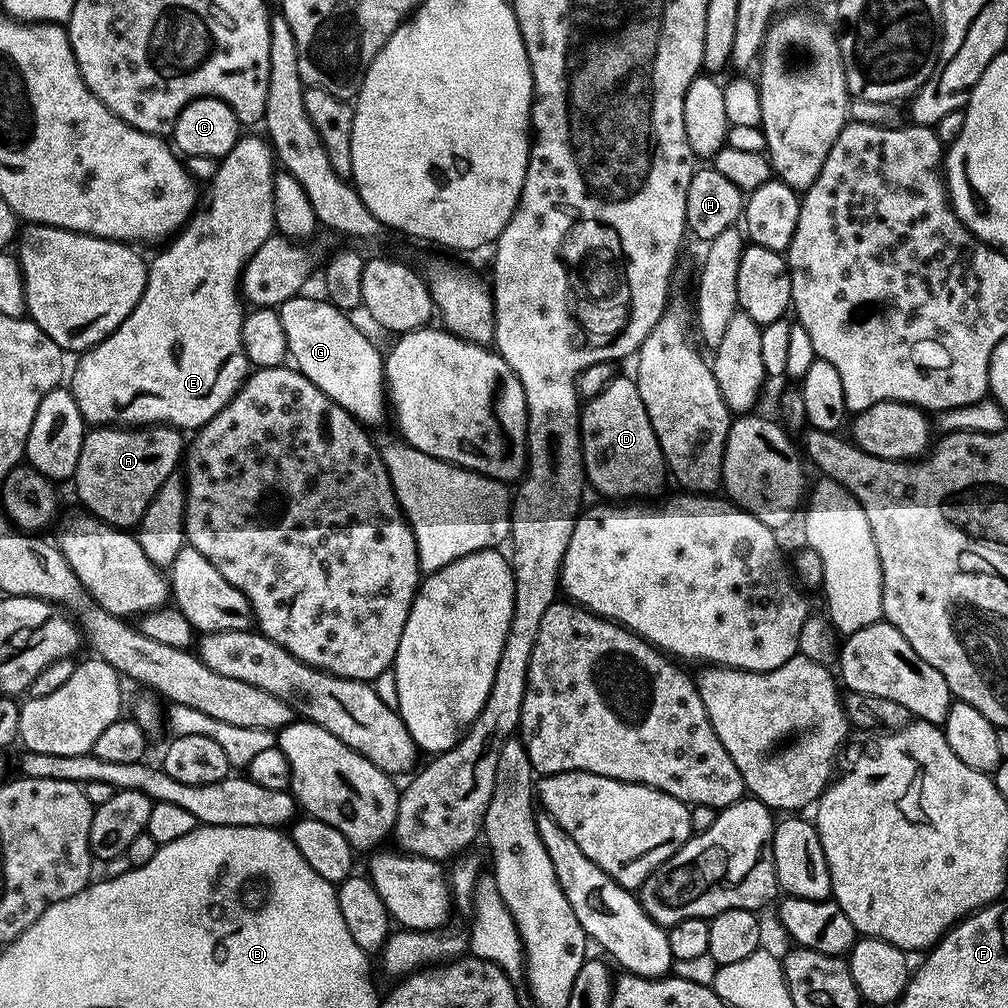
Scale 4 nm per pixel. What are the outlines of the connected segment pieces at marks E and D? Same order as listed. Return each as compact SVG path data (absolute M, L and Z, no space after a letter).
M248 134L241 135L235 146L224 156L219 157L219 162L218 174L214 174L214 178L207 181L205 188L208 189L205 192L203 189L196 211L192 213L187 224L159 249L161 252L153 260L149 259L147 261L148 281L138 306L134 306L132 313L105 340L98 342L95 346L89 348L88 351L79 353L77 360L80 361L77 362L76 369L73 372L71 369L70 372L70 380L72 376L70 391L74 402L78 402L78 410L82 414L85 425L143 426L146 424L170 424L173 428L181 430L187 430L187 428L199 430L206 422L210 422L210 418L214 418L214 414L218 414L218 410L222 410L232 401L236 391L248 379L250 365L242 346L242 322L246 315L246 308L242 303L240 277L244 274L245 264L258 250L258 246L262 246L262 242L269 240L276 232L273 178L278 170L278 164L274 159L272 146L267 139L263 135L248 136Z
M613 375L610 383L594 398L583 401L580 410L580 445L584 459L584 474L589 485L592 484L604 498L628 498L624 496L652 496L666 480L666 465L660 449L654 426L650 426L650 414L642 406L638 386L631 375Z

